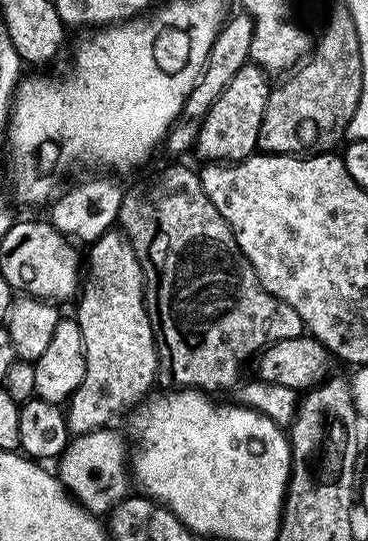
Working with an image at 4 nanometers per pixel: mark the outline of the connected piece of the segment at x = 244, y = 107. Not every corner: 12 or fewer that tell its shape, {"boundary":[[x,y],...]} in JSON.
{"boundary":[[247,63],[206,116],[206,163],[255,156],[271,78]]}

